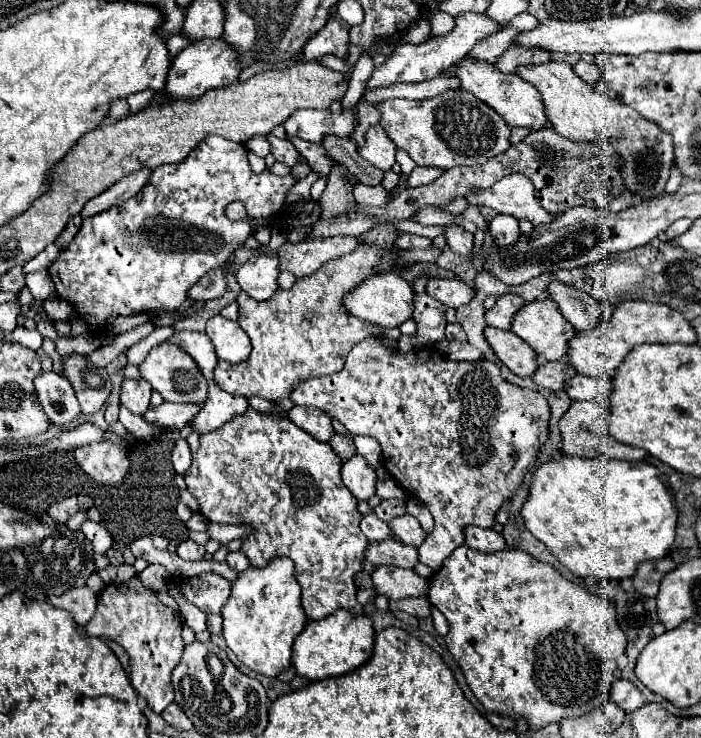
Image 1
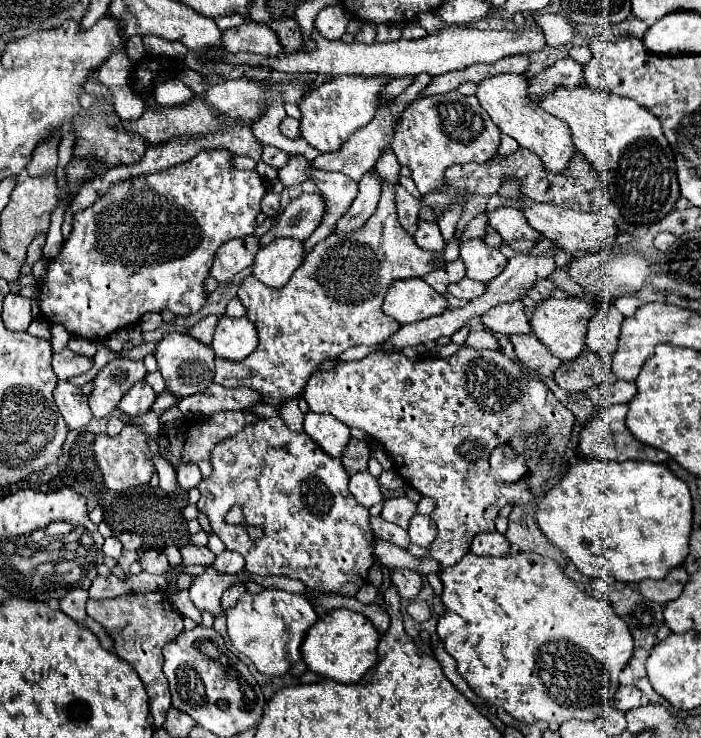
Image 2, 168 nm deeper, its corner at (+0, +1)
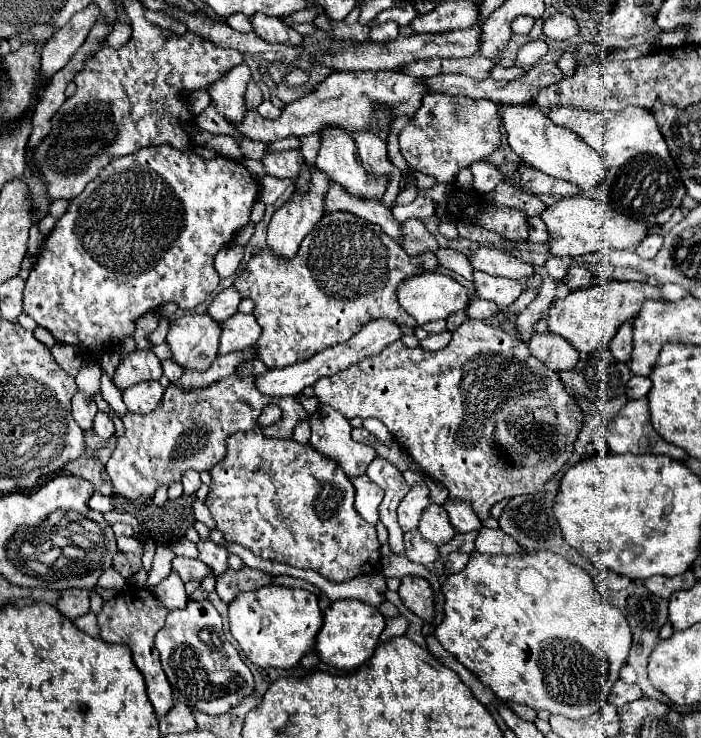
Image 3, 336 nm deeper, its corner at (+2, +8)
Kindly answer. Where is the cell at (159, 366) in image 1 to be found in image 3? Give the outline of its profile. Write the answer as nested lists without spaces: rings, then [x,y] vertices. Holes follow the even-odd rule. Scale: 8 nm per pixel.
[[[193,313],[193,315],[177,317],[171,323],[171,329],[167,335],[167,343],[173,351],[173,361],[185,369],[205,371],[211,365],[211,361],[217,357],[219,335],[221,335],[221,325],[215,323],[215,319],[209,317],[209,313]]]

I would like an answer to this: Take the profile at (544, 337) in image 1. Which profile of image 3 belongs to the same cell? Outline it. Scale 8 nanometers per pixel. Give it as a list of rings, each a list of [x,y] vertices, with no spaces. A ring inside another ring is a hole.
[[[609,281],[587,289],[575,289],[565,299],[557,299],[553,303],[551,311],[547,313],[549,331],[567,339],[579,353],[603,351],[609,349],[611,337],[615,337],[619,327],[625,321],[637,317],[643,301],[647,299],[665,301],[657,285],[637,283],[637,281]]]

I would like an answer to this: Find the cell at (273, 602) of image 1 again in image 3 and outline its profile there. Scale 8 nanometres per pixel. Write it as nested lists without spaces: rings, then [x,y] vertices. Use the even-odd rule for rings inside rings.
[[[267,585],[257,591],[239,593],[229,603],[229,627],[247,659],[257,667],[293,669],[301,657],[315,647],[315,637],[323,625],[319,597],[305,589]]]

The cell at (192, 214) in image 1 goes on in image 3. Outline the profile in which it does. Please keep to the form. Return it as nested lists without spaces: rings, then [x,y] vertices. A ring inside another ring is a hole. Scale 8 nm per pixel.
[[[155,145],[155,147],[139,149],[139,153],[131,153],[131,157],[119,157],[119,161],[113,161],[111,165],[107,165],[107,169],[103,169],[103,173],[99,173],[99,177],[95,177],[95,181],[91,181],[83,189],[83,193],[79,193],[75,199],[69,201],[65,215],[57,221],[55,229],[45,239],[43,251],[37,255],[35,267],[29,271],[29,279],[25,281],[23,313],[27,313],[37,325],[45,327],[53,335],[55,343],[73,345],[73,347],[81,349],[83,353],[89,353],[95,349],[105,351],[105,349],[111,349],[111,347],[123,343],[125,339],[131,339],[135,335],[135,321],[141,315],[149,313],[165,303],[173,301],[179,305],[179,309],[193,309],[199,303],[203,303],[211,291],[217,289],[219,273],[213,267],[213,259],[215,259],[217,251],[223,245],[231,243],[235,233],[249,223],[249,211],[251,211],[253,203],[257,201],[257,197],[259,197],[259,183],[241,163],[235,163],[227,157],[215,157],[215,159],[205,161],[195,153],[179,151],[171,145]]]

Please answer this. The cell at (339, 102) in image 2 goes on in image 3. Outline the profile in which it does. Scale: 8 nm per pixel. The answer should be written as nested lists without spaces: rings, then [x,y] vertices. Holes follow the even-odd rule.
[[[329,127],[327,131],[321,131],[321,149],[317,155],[315,165],[325,171],[327,175],[331,175],[331,179],[335,183],[339,183],[345,193],[359,197],[359,199],[375,199],[375,201],[383,201],[383,195],[387,191],[387,183],[389,183],[389,175],[371,175],[363,169],[361,161],[359,161],[359,153],[355,149],[355,141],[349,133],[345,133],[339,127]]]

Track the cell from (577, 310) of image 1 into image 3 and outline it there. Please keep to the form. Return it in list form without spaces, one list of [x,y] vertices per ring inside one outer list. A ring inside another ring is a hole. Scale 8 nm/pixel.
[[[627,321],[617,331],[617,335],[613,337],[613,341],[611,341],[611,353],[615,355],[617,361],[629,363],[631,361],[631,349],[633,349],[633,329],[631,329],[631,323]]]

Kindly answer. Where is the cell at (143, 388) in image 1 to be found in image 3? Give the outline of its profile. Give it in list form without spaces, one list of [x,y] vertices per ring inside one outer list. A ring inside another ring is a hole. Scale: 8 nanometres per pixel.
[[[143,381],[123,391],[123,401],[131,413],[147,415],[161,405],[163,387],[159,381]]]

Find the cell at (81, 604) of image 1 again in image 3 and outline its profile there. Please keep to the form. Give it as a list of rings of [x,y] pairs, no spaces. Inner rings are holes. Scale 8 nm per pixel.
[[[67,589],[61,593],[57,609],[67,619],[77,619],[85,613],[89,613],[89,589]]]

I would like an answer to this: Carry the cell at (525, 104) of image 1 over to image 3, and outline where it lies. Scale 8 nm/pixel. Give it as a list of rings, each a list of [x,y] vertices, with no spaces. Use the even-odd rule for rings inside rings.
[[[533,105],[499,107],[499,115],[507,129],[511,149],[537,171],[551,175],[555,179],[569,181],[569,183],[577,185],[581,191],[589,191],[603,181],[605,167],[599,161],[599,155],[589,145],[579,141],[579,137],[573,131],[563,129],[563,127],[555,125],[551,119],[547,119],[547,115],[543,115],[537,107],[533,107]]]

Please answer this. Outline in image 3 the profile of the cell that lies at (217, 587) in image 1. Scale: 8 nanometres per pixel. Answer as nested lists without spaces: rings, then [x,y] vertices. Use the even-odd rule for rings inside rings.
[[[243,567],[239,571],[227,569],[221,577],[217,577],[217,593],[225,603],[231,603],[239,593],[243,591],[255,591],[259,587],[265,587],[273,581],[273,575],[267,571]]]

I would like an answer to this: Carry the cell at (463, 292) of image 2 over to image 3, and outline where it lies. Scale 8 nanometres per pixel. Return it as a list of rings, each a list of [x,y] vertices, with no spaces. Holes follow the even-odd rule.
[[[475,271],[475,287],[479,297],[495,301],[501,311],[509,307],[523,293],[523,285],[519,281],[507,277],[495,277],[483,271]]]

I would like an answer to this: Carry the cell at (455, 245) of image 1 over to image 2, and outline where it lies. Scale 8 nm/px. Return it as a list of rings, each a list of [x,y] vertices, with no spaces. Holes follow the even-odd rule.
[[[481,238],[461,244],[461,260],[467,266],[467,278],[481,282],[493,280],[507,266],[507,258],[497,248],[487,246],[487,242]]]

